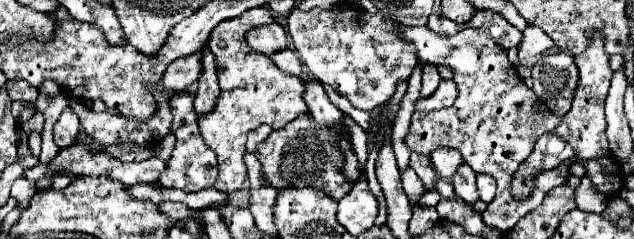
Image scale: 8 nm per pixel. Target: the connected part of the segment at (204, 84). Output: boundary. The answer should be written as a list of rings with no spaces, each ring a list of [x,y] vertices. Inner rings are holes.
[[[202,46],[202,78],[198,78],[198,88],[196,88],[196,98],[194,98],[194,108],[198,114],[204,114],[214,108],[216,98],[220,94],[218,80],[216,80],[216,66],[214,66],[214,56],[206,46]]]

